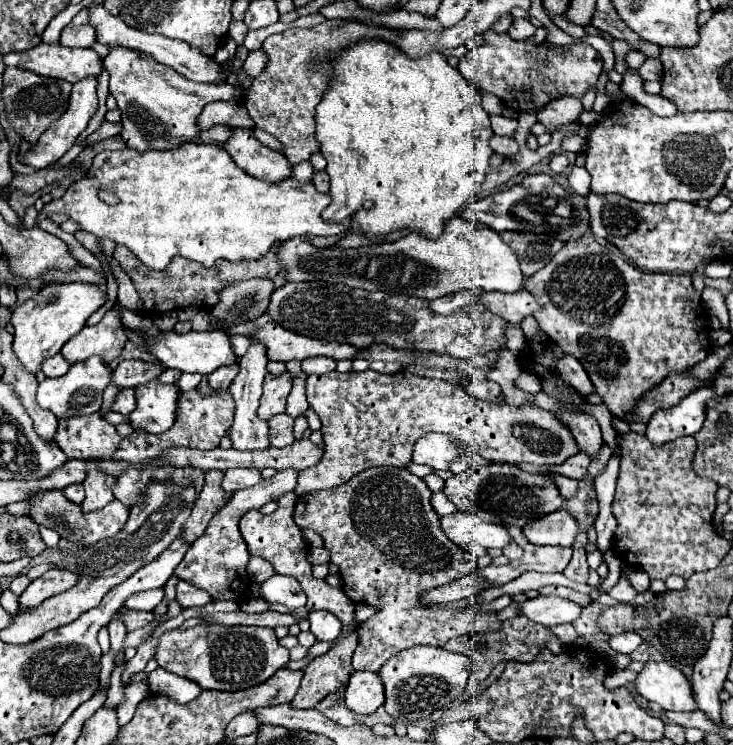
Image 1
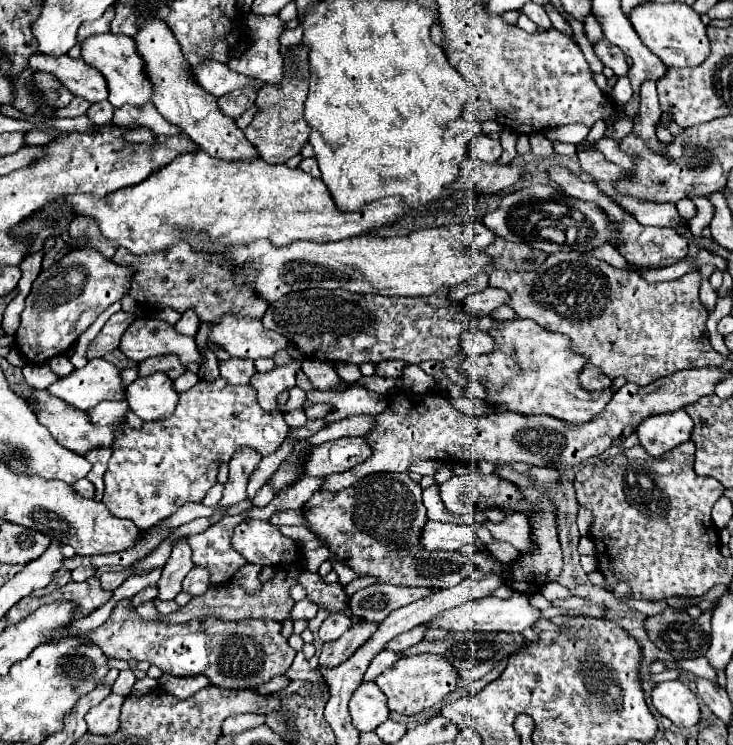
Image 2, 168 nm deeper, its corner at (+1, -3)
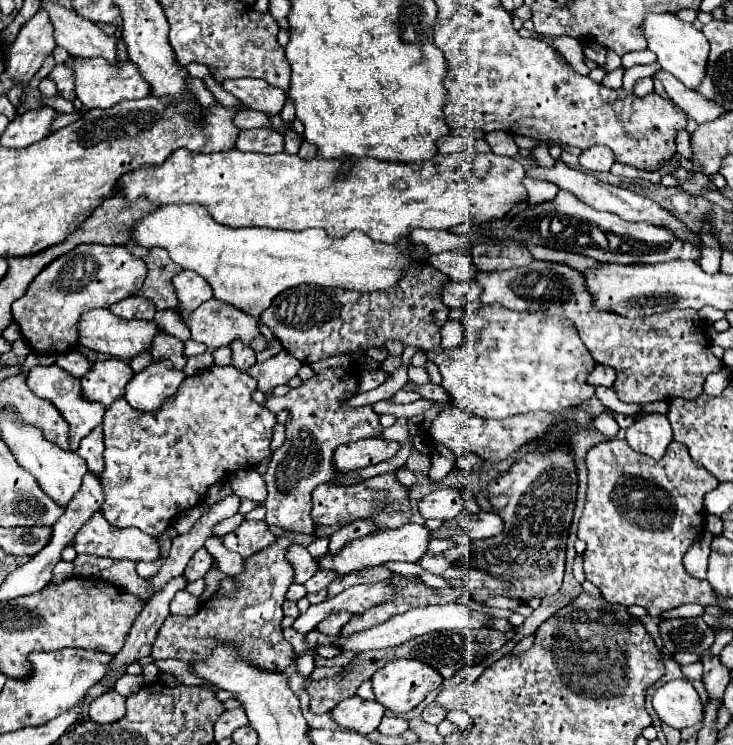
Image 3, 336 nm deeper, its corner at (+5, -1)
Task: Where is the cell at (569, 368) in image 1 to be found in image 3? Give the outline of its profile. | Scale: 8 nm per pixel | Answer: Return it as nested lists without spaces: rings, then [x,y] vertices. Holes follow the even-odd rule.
[[[596,365],[594,369],[592,369],[592,373],[588,375],[588,381],[590,381],[590,385],[604,385],[604,387],[610,387],[610,385],[614,385],[614,381],[616,381],[616,373],[614,373],[614,369],[610,369],[608,365]]]

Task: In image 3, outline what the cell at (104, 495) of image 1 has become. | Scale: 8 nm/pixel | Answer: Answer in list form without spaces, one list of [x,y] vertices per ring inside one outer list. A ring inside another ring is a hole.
[[[102,427],[90,431],[82,441],[80,441],[80,447],[78,447],[78,455],[82,459],[86,459],[88,463],[88,471],[94,473],[94,475],[102,475],[104,471],[104,457],[102,457],[102,451],[104,451],[104,435],[102,435]]]

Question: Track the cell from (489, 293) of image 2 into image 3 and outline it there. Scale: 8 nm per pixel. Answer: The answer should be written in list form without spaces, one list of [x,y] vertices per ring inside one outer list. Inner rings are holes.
[[[474,279],[470,281],[450,281],[442,289],[442,301],[450,309],[466,307],[466,303],[476,301],[482,295],[482,289],[476,285]]]

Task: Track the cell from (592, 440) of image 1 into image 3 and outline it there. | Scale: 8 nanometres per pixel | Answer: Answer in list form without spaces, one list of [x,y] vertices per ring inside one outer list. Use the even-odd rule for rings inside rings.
[[[484,305],[464,317],[466,341],[456,349],[444,349],[436,355],[434,363],[442,375],[442,387],[450,393],[452,403],[462,411],[482,419],[504,419],[530,411],[564,411],[580,407],[594,397],[594,387],[586,383],[590,369],[596,361],[582,345],[574,325],[562,317],[540,317],[540,313],[518,313],[502,305]]]

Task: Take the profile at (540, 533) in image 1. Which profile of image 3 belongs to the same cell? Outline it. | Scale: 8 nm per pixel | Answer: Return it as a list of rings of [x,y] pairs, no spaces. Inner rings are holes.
[[[480,511],[480,513],[476,513],[476,515],[466,513],[466,515],[458,517],[458,525],[462,527],[462,531],[466,533],[466,537],[468,537],[470,541],[496,537],[496,535],[500,535],[502,529],[504,529],[502,519],[500,519],[496,513],[486,513],[486,511]]]

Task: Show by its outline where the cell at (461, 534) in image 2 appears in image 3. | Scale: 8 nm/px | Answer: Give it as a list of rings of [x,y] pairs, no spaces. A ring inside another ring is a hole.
[[[408,523],[408,525],[402,525],[400,529],[392,529],[392,531],[378,531],[378,533],[372,533],[372,535],[366,535],[366,537],[360,537],[360,539],[348,543],[338,555],[326,555],[326,557],[318,559],[318,565],[320,565],[320,569],[334,569],[338,573],[338,577],[342,577],[352,571],[360,571],[364,567],[382,565],[386,561],[416,563],[422,555],[426,555],[430,535],[432,533],[426,525],[416,525],[416,523]]]

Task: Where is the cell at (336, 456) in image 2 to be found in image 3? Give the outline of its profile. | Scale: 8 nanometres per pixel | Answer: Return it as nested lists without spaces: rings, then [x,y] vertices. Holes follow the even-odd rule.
[[[358,439],[344,443],[336,447],[334,451],[334,465],[340,471],[350,471],[350,469],[360,469],[368,465],[376,465],[380,461],[388,461],[398,453],[400,445],[394,441],[384,441],[384,439]]]

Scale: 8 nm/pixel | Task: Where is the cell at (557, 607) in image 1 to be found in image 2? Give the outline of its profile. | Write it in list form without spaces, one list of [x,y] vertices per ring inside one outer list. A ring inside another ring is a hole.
[[[514,593],[510,599],[498,599],[498,597],[486,597],[476,599],[470,603],[462,603],[450,611],[444,611],[442,615],[436,615],[426,623],[428,629],[444,629],[444,631],[510,631],[520,633],[522,629],[532,627],[540,619],[540,611],[530,607],[528,597],[524,593]]]

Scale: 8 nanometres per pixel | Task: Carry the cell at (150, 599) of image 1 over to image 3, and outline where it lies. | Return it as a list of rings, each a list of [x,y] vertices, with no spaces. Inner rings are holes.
[[[178,591],[170,603],[170,613],[174,615],[194,615],[200,609],[202,601],[188,591]]]

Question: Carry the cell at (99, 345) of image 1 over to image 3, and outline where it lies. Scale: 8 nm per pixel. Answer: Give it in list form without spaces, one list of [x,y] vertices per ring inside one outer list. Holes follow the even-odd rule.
[[[132,295],[132,297],[126,297],[114,305],[108,307],[114,315],[118,315],[120,319],[154,319],[154,313],[156,313],[156,307],[150,299],[146,297],[138,297],[138,295]]]

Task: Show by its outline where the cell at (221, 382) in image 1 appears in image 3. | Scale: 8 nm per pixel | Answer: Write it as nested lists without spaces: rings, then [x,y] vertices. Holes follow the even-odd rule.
[[[234,341],[234,345],[230,345],[232,349],[232,367],[238,369],[238,371],[246,371],[248,367],[252,367],[256,361],[254,361],[254,351],[252,347],[246,349],[246,345],[242,345],[240,341]]]

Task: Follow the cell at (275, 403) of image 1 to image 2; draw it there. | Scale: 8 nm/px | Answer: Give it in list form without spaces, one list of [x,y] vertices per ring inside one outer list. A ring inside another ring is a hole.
[[[292,359],[288,365],[274,367],[268,373],[254,373],[250,385],[258,391],[258,403],[262,409],[272,411],[278,407],[276,397],[296,385],[296,373],[302,367],[302,359]]]

